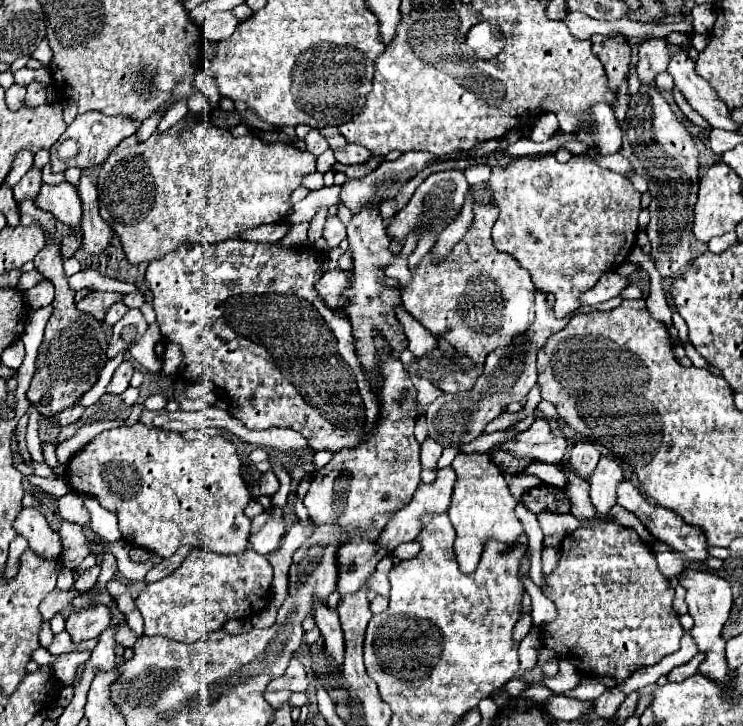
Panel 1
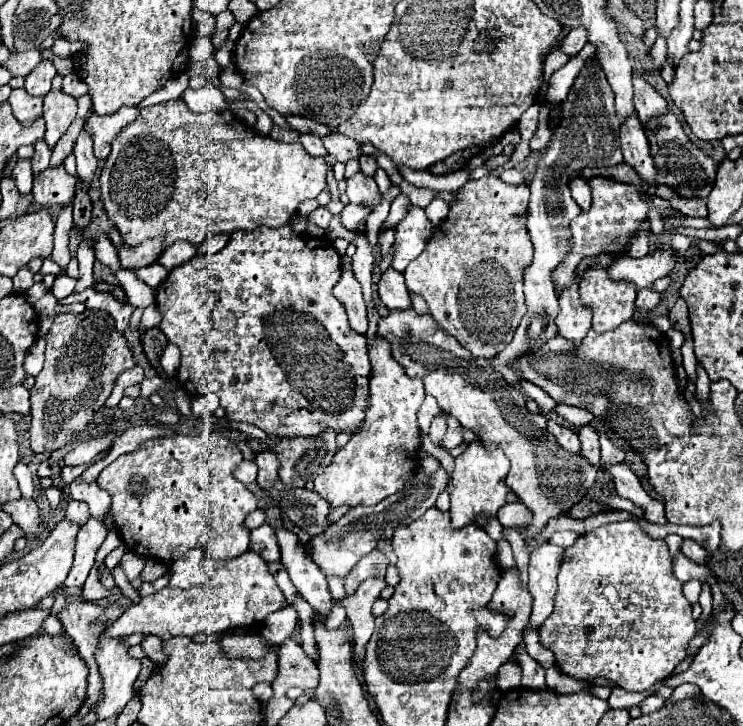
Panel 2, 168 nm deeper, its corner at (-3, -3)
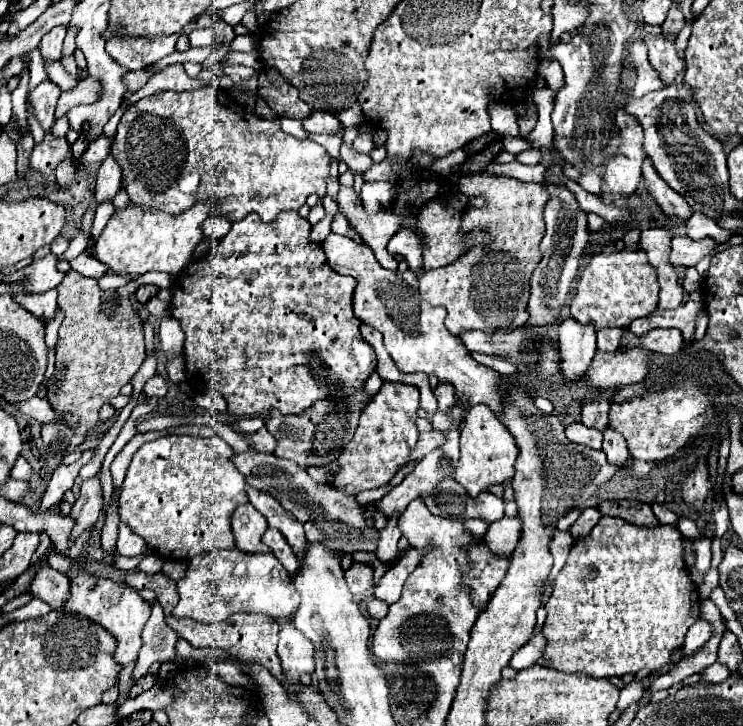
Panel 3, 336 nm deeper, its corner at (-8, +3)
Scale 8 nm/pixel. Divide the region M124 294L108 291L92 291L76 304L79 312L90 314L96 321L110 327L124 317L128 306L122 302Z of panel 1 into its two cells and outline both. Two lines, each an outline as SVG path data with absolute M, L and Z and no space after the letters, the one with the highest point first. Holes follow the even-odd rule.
M92 291L76 304L79 312L90 314L96 321L105 324L105 317L110 306L122 301L124 294L108 291Z
M122 301L110 306L105 317L106 326L110 327L111 325L116 324L118 320L121 320L121 318L124 317L128 310L128 306L126 306L126 304L124 304Z

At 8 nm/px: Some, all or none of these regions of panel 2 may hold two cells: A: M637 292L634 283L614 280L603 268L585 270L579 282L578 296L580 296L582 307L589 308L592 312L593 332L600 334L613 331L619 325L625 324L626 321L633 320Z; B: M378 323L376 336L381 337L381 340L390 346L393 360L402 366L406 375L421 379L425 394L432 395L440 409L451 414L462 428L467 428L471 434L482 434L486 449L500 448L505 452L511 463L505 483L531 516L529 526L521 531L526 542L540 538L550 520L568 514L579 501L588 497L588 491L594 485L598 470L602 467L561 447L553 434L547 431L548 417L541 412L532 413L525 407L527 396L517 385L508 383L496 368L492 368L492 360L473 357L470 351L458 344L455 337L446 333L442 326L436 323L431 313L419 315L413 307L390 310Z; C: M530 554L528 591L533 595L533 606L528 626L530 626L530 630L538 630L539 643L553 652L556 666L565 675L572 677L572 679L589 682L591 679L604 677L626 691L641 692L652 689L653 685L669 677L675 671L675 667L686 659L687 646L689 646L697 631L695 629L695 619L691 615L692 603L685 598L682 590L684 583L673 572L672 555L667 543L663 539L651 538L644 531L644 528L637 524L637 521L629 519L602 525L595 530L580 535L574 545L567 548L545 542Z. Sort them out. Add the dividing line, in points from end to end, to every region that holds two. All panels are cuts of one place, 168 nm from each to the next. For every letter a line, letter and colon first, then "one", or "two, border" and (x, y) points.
A: one
B: one
C: two, border (565, 548), (557, 573), (557, 588), (553, 597), (553, 606), (538, 629)

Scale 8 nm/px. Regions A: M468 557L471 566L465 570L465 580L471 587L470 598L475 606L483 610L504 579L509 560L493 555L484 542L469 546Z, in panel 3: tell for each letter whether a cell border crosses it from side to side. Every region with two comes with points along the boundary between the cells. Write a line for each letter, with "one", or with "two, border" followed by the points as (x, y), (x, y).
A: one

